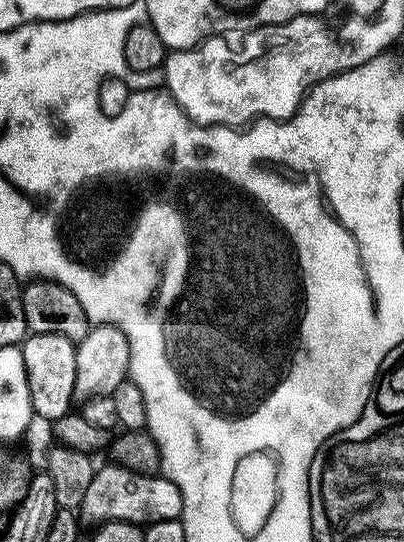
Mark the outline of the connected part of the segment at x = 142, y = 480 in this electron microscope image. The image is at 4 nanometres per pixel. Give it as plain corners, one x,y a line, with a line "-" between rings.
115,465
107,466
101,466
97,470
94,481
90,481
90,489
86,489
86,497
82,497
78,515
85,524
99,525
122,521
123,523
147,525
181,518
180,490
169,479
165,479
159,474
139,475

